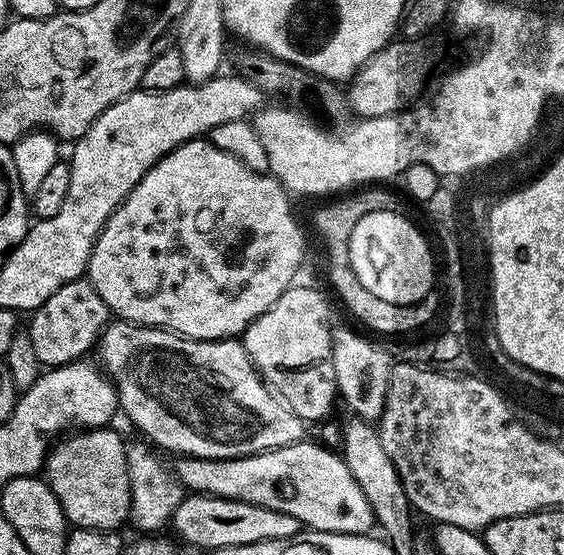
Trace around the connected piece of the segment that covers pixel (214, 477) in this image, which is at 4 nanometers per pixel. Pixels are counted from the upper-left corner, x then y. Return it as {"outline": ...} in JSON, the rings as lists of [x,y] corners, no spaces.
{"outline":[[[310,438],[241,458],[176,461],[175,475],[184,489],[195,494],[240,500],[281,514],[293,514],[299,525],[313,532],[365,536],[376,527],[373,510],[361,486],[357,486],[357,478],[349,474],[342,455],[338,451],[330,452],[323,444],[314,444]]]}

